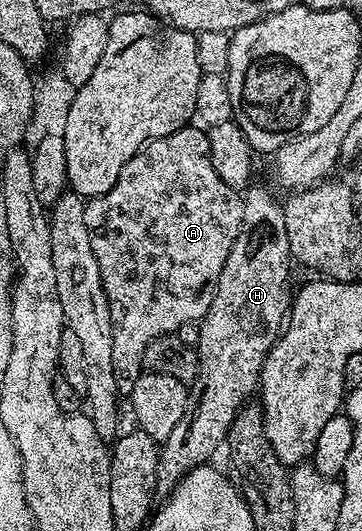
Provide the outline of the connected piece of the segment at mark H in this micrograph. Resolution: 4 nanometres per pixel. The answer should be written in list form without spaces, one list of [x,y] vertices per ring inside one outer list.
[[[250,185],[243,194],[243,224],[239,228],[239,236],[235,236],[235,244],[231,244],[231,256],[227,256],[227,264],[223,264],[223,272],[219,272],[211,308],[196,327],[197,379],[189,386],[187,408],[183,408],[183,416],[179,424],[175,424],[171,436],[167,436],[167,440],[159,446],[158,495],[167,496],[180,484],[187,472],[206,465],[212,459],[209,457],[216,452],[217,445],[220,442],[222,445],[228,439],[229,429],[238,410],[252,399],[249,398],[252,394],[254,397],[261,380],[265,357],[281,335],[291,309],[289,265],[294,265],[294,262],[291,244],[287,244],[287,224],[282,203],[273,199],[273,194],[267,187]]]

